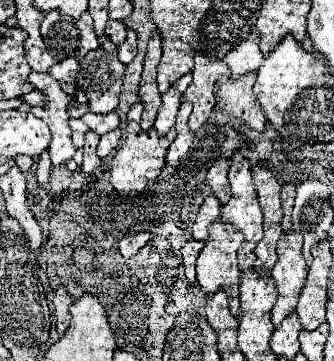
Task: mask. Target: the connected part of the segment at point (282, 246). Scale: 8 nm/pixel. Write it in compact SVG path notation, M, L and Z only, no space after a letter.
M295 230L283 232L277 242L277 264L271 270L271 276L277 282L277 302L271 310L273 324L279 326L283 318L295 310L297 298L307 278L307 264L301 252L303 236Z

